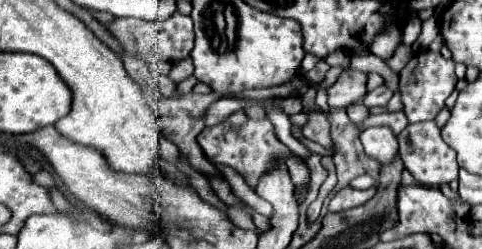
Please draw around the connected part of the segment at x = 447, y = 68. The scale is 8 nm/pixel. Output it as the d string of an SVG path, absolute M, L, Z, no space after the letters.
M425 51L425 53L413 55L413 59L405 65L405 69L401 71L399 77L401 77L401 81L399 81L401 99L405 105L403 111L409 119L409 123L435 119L437 113L445 107L445 99L453 93L453 89L457 85L455 63L451 59L445 59L441 53L435 53L435 51Z

